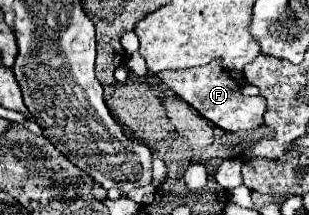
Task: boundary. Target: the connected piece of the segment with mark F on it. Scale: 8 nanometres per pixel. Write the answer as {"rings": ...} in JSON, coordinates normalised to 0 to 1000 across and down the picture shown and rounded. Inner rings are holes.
{"rings":[[[683,284],[657,312],[625,321],[573,321],[573,330],[521,330],[508,349],[553,423],[566,423],[599,479],[612,479],[625,507],[638,507],[663,553],[696,572],[702,591],[728,609],[799,609],[851,581],[851,526],[858,526],[858,460],[845,442],[832,451],[793,451],[780,433],[780,405],[767,367],[748,358],[741,330],[715,312],[715,284]]]}

